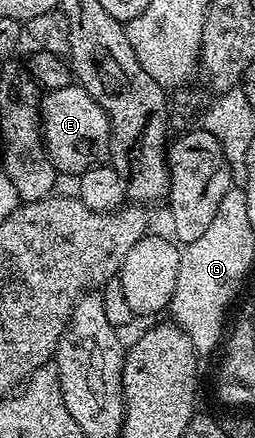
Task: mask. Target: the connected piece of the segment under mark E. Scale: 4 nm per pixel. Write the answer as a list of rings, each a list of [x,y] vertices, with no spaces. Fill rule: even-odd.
[[[68,84],[54,92],[46,91],[41,101],[41,131],[45,151],[53,160],[58,173],[80,174],[102,163],[104,152],[109,148],[109,115],[91,98],[84,86]]]

